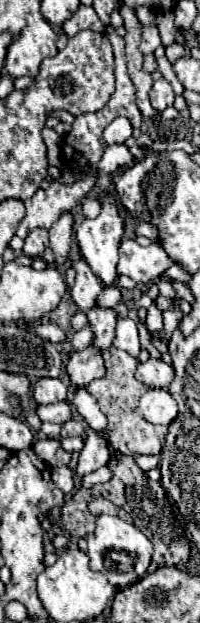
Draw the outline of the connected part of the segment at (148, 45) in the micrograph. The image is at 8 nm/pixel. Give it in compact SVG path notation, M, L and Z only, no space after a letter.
M143 27L143 39L141 39L141 53L143 55L149 55L153 53L157 47L161 45L161 37L159 37L159 31L157 27Z

